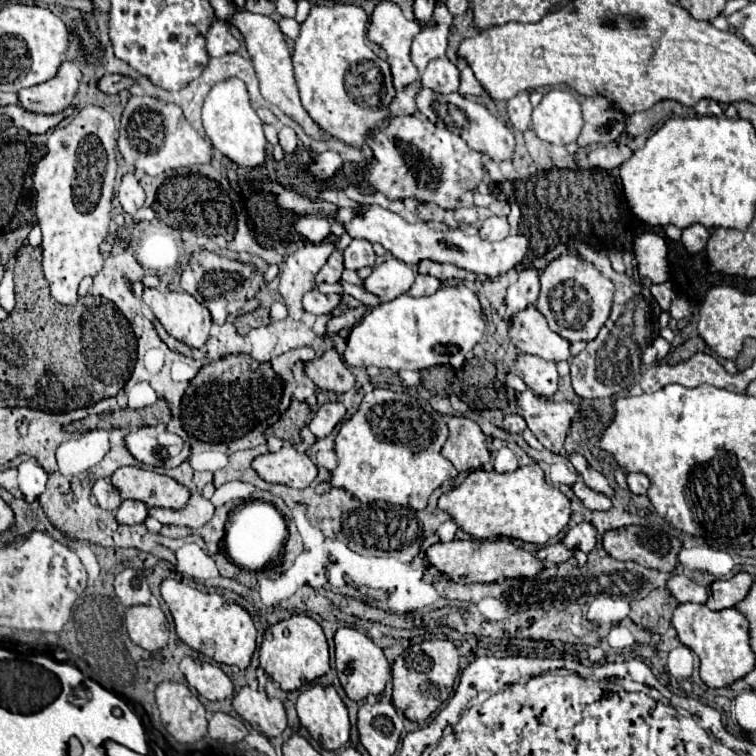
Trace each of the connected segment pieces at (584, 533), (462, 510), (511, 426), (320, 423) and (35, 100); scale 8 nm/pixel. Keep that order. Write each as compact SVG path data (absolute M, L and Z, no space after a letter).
M581 522L573 528L569 528L569 532L561 540L561 544L567 548L579 548L583 552L591 552L597 544L597 530L593 528L591 522Z
M537 462L509 474L475 470L463 484L441 494L437 508L447 512L463 532L477 540L505 536L533 544L545 544L549 538L557 536L571 516L569 498L545 482Z
M511 414L511 416L505 416L503 428L507 432L513 432L513 434L523 434L523 430L527 428L527 424L525 424L525 420L519 414Z
M327 402L323 406L319 406L313 412L311 422L307 424L307 428L315 434L315 438L325 438L327 434L331 434L331 430L345 418L345 406L341 402Z
M65 60L51 80L19 90L19 104L27 112L59 114L67 106L71 106L79 88L79 80L81 80L79 68L73 62Z

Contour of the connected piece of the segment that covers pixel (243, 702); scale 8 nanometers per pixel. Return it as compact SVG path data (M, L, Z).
M249 686L241 688L233 698L233 710L251 724L253 730L275 738L287 728L287 714L281 700Z

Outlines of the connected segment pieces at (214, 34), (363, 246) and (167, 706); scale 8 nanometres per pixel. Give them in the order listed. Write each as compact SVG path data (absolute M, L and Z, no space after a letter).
M215 20L207 30L207 54L209 56L223 56L229 52L237 52L239 42L231 36L227 24Z
M351 240L351 244L343 250L343 264L349 270L359 270L363 266L375 264L375 252L367 240Z
M163 682L155 690L161 722L181 744L193 744L207 734L207 710L183 684Z

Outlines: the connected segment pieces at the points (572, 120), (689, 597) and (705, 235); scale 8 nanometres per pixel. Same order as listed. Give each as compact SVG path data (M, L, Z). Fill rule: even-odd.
M551 90L533 108L531 124L541 140L565 146L575 142L583 128L581 104L567 90Z
M673 574L667 580L667 590L677 602L699 602L707 600L707 588L689 580L685 574Z
M693 224L693 226L689 226L689 228L685 228L683 230L683 244L685 244L685 248L691 252L691 254L697 254L697 252L701 252L703 248L705 248L705 244L707 244L707 240L709 240L709 232L707 232L707 228L705 226L701 226L701 224Z

